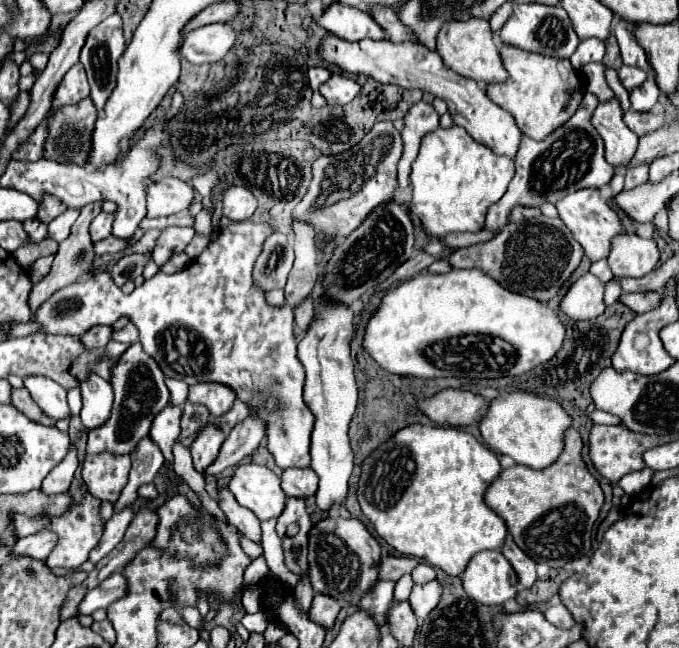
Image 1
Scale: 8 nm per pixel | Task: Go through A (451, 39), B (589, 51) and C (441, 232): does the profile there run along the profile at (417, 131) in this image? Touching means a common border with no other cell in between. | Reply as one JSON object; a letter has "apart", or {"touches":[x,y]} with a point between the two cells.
{"A":"apart","B":"apart","C":{"touches":[418,153]}}

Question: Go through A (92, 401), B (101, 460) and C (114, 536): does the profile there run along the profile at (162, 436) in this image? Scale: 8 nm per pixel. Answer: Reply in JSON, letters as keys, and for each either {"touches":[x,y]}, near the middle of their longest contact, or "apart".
{"A":"apart","B":"apart","C":"apart"}

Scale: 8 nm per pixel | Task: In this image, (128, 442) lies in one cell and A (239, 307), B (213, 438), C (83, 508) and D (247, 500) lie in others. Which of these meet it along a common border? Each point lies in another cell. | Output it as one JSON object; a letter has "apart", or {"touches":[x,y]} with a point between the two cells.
{"A":{"touches":[152,357]},"B":"apart","C":"apart","D":"apart"}

